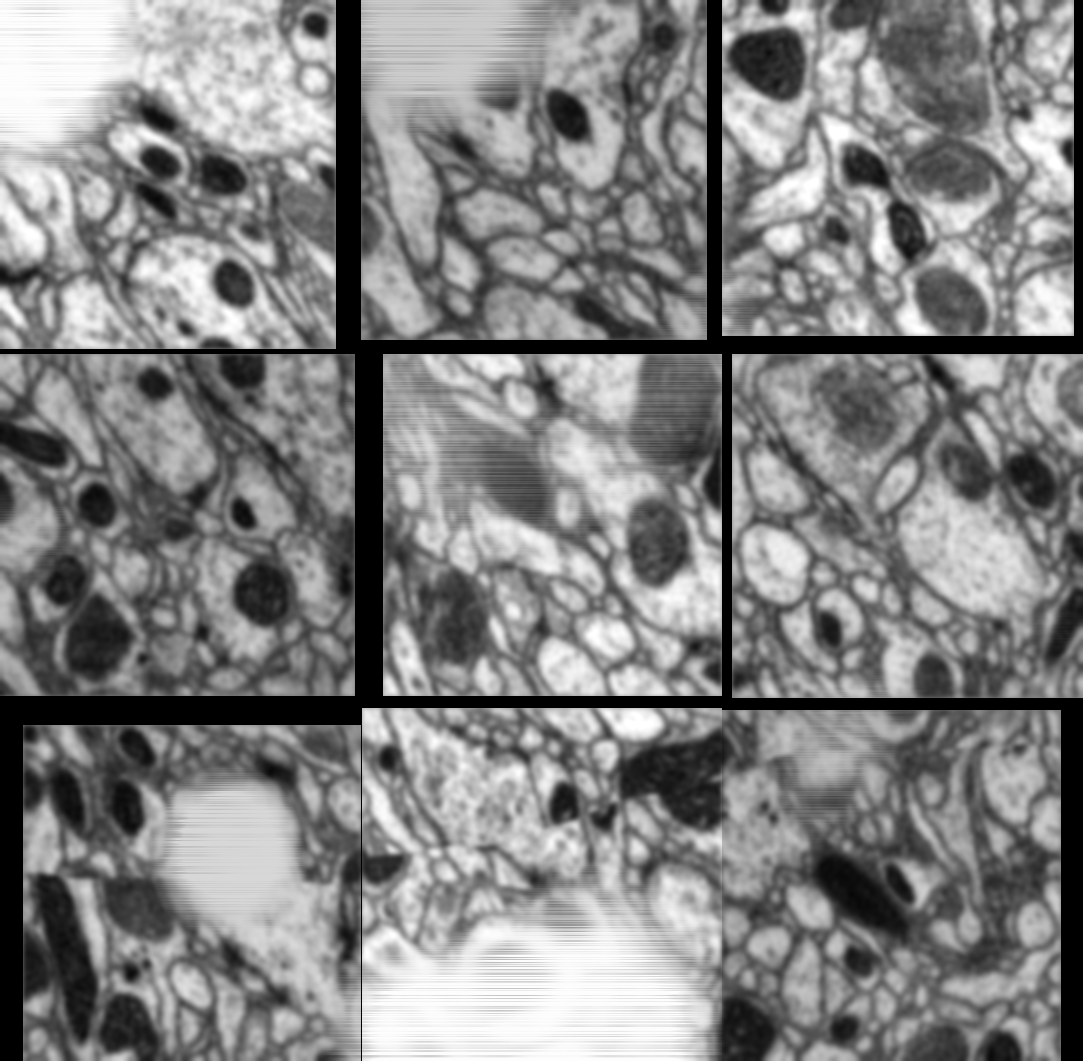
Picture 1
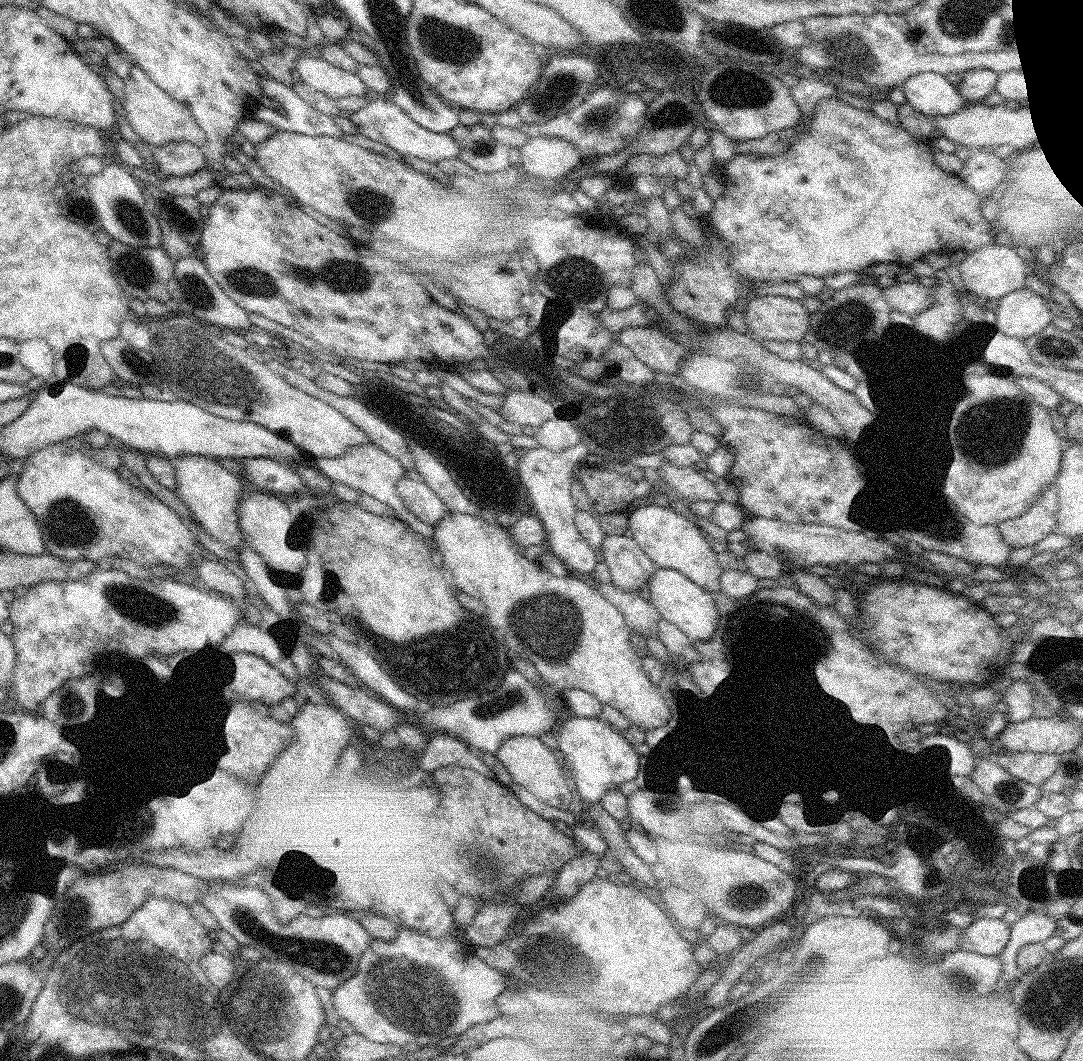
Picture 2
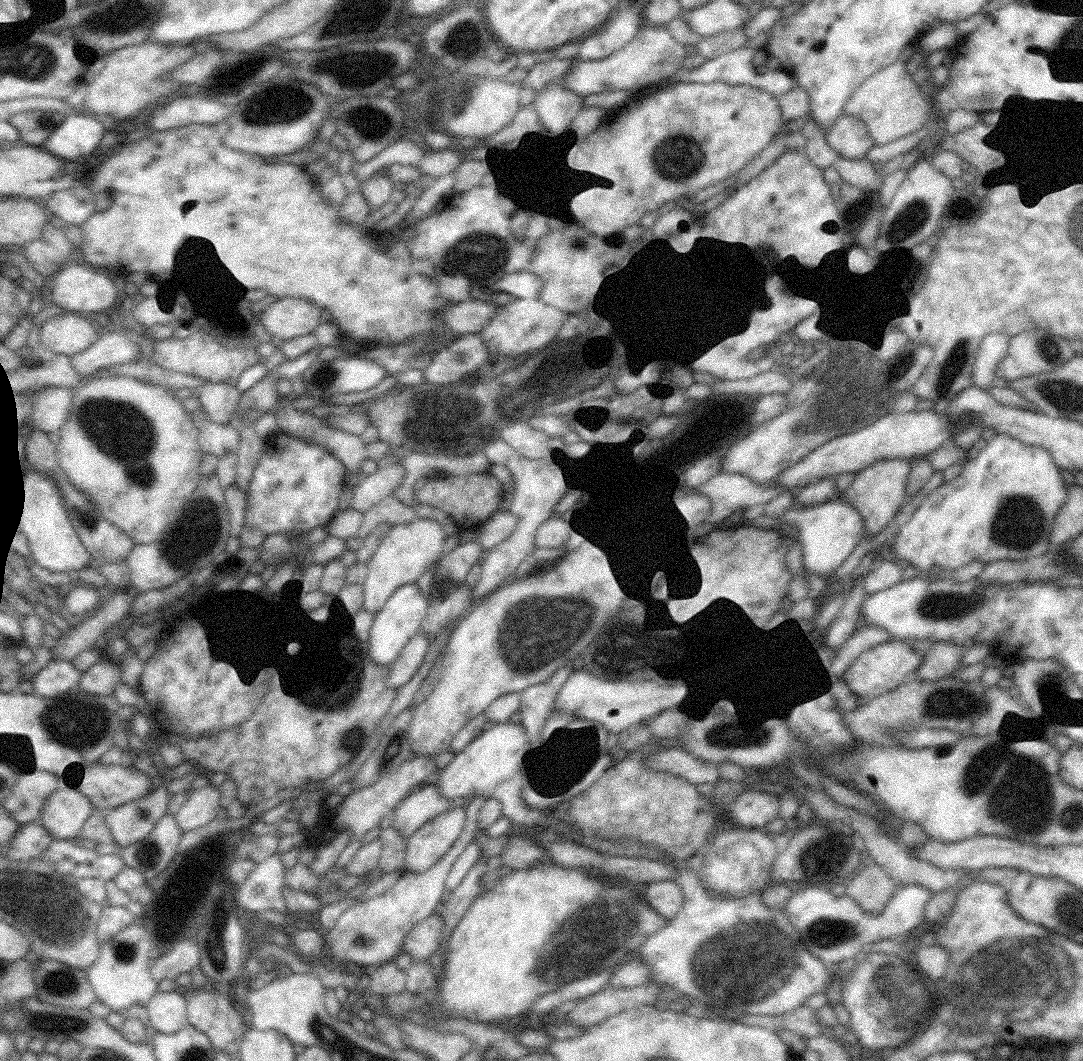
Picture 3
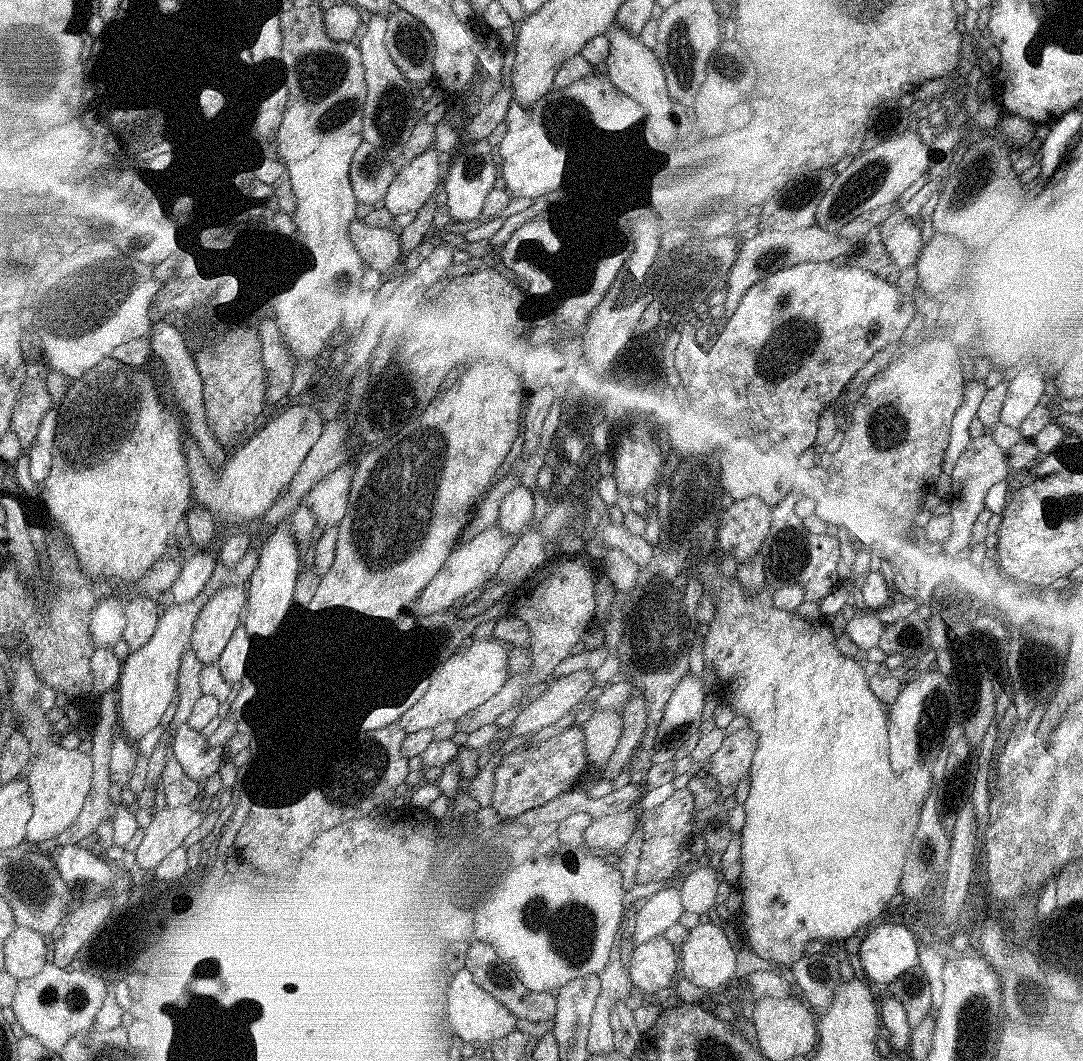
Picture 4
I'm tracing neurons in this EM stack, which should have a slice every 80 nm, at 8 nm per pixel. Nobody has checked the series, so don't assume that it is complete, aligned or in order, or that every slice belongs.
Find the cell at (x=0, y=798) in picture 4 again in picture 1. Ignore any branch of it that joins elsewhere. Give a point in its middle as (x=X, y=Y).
(x=1055, y=826)

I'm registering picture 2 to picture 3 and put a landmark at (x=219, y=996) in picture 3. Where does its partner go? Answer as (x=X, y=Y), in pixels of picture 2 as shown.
(x=927, y=923)

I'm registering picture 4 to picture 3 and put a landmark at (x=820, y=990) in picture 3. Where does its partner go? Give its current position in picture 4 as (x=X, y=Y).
(x=84, y=242)

